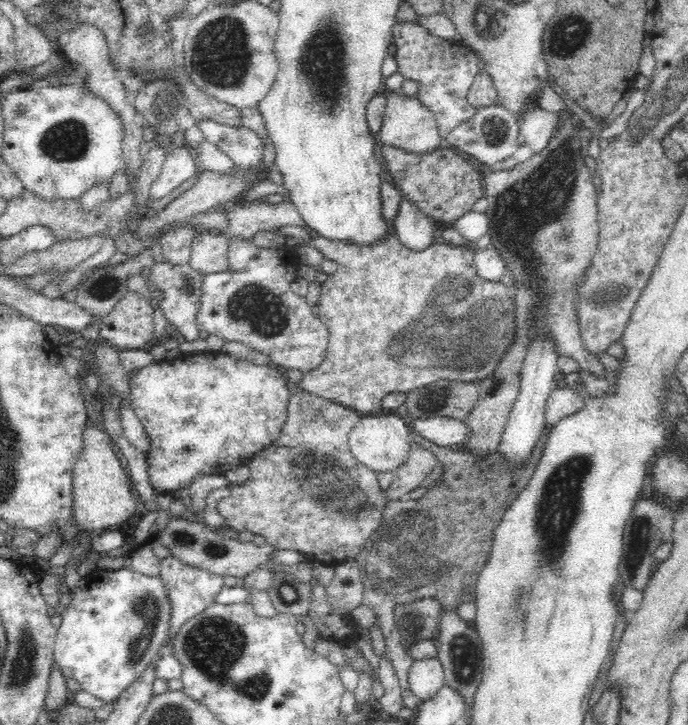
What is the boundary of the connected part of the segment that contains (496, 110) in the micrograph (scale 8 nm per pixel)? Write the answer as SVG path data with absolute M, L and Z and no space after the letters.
M502 105L481 106L476 109L472 118L464 120L462 124L450 130L450 135L444 139L443 145L449 146L459 155L462 154L487 170L496 162L503 162L508 157L512 157L521 147L520 121L517 113L510 112Z

